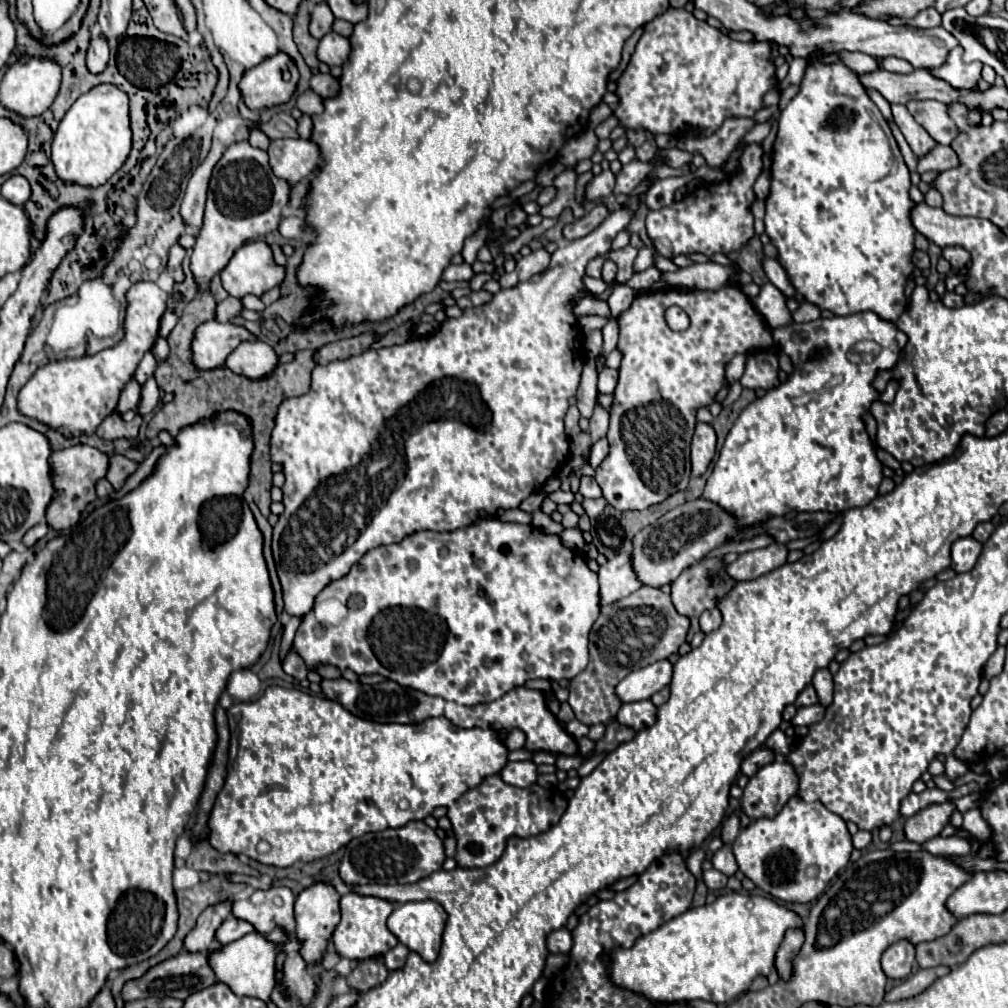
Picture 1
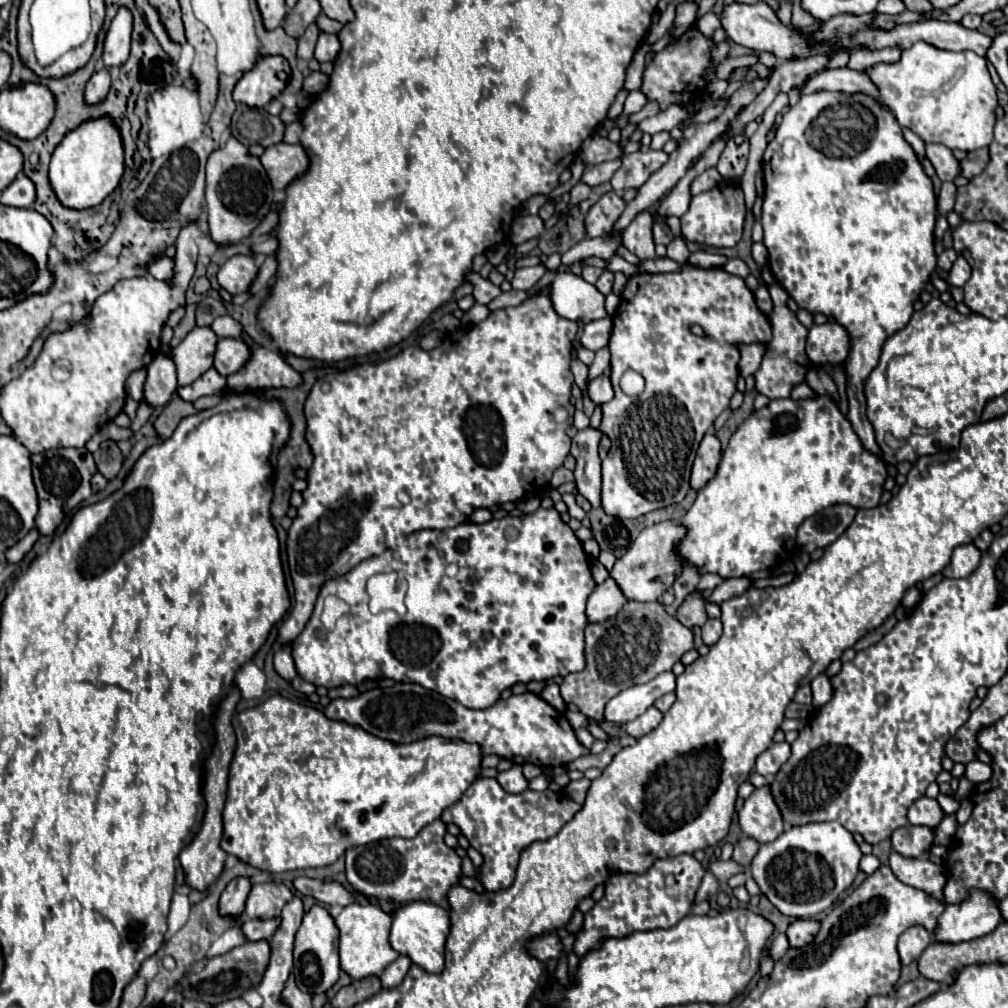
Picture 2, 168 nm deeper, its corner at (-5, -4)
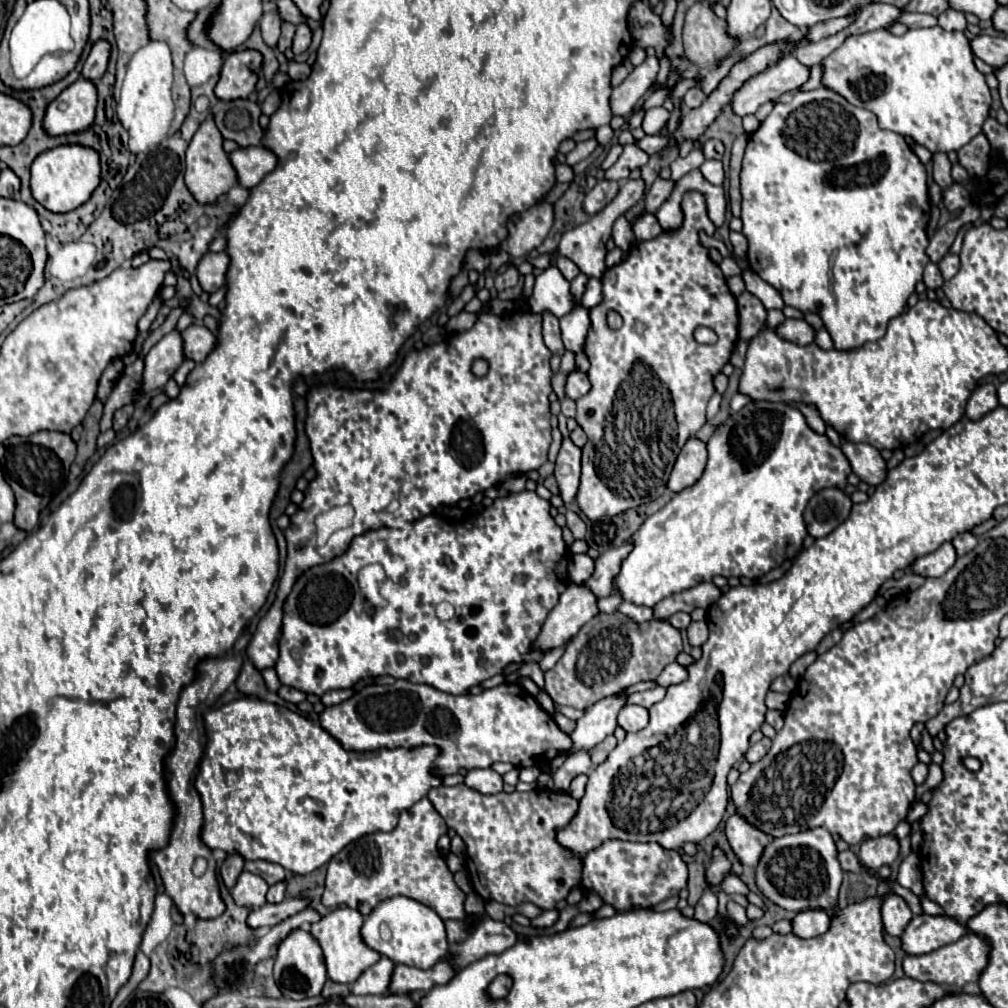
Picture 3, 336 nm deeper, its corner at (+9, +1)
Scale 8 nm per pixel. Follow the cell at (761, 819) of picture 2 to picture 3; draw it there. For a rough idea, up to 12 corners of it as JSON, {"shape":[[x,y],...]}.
{"shape":[[737,812],[727,820],[731,850],[755,870],[769,836]]}

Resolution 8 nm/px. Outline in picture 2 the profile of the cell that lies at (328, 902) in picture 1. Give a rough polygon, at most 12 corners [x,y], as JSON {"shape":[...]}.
{"shape":[[313,905],[295,935],[293,975],[303,993],[339,979],[339,929]]}

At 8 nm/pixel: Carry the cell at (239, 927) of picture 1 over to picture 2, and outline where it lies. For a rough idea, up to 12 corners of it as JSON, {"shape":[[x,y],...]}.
{"shape":[[243,919],[249,941],[269,939],[281,925],[275,919]]}

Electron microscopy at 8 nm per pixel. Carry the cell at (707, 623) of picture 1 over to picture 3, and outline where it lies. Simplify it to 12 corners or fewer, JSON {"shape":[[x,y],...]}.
{"shape":[[691,622],[687,638],[701,646],[709,636],[707,622]]}

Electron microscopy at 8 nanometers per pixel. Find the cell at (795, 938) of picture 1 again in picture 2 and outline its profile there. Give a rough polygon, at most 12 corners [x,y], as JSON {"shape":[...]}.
{"shape":[[797,919],[789,925],[791,947],[809,945],[819,931],[817,919]]}

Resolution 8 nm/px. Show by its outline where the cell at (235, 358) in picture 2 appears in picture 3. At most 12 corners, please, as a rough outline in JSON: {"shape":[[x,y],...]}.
{"shape":[[191,324],[183,332],[185,356],[197,364],[217,346],[217,336]]}

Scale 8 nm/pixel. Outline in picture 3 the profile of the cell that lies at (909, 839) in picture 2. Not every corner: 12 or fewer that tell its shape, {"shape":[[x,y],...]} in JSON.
{"shape":[[893,834],[867,838],[859,860],[869,870],[893,864],[899,840]]}

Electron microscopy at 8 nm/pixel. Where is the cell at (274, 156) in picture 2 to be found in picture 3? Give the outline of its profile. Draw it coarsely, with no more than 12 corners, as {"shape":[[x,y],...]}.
{"shape":[[265,146],[237,148],[229,160],[239,184],[257,186],[277,166]]}

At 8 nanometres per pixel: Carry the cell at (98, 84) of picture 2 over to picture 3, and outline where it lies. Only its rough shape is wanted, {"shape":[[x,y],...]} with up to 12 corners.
{"shape":[[79,78],[47,106],[53,136],[93,124],[95,84]]}

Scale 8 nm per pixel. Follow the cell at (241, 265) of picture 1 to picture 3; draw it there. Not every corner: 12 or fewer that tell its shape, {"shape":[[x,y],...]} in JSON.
{"shape":[[207,252],[197,266],[205,292],[225,284],[227,252]]}

